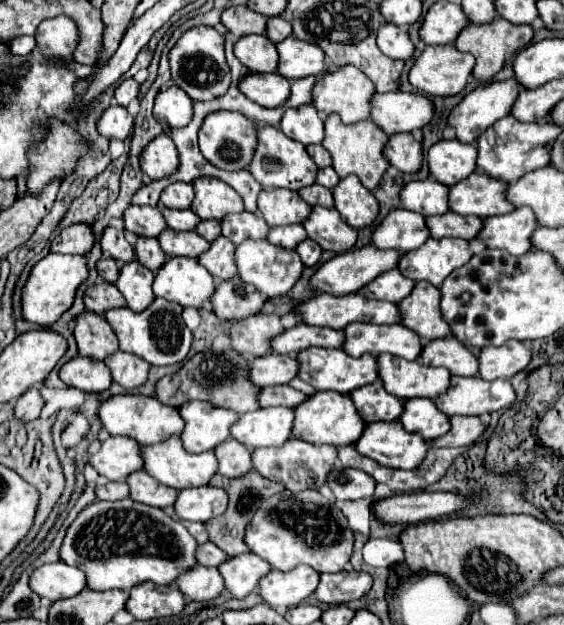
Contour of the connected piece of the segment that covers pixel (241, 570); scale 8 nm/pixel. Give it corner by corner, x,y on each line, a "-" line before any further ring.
251,552
243,556
233,556
225,564
219,564
225,588
231,592
233,598
245,598
249,592
253,592
257,588
259,578
265,576
269,570
271,566

